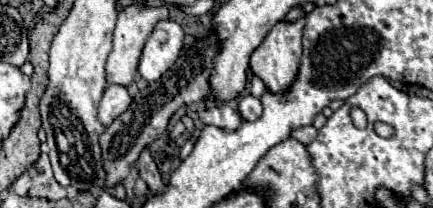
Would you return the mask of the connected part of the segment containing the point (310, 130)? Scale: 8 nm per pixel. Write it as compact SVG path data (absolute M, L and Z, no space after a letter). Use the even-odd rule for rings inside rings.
M306 125L306 127L298 127L298 129L292 129L292 133L290 133L296 141L300 141L302 145L310 145L314 139L316 139L316 135L318 135L318 131L312 127L312 125Z

